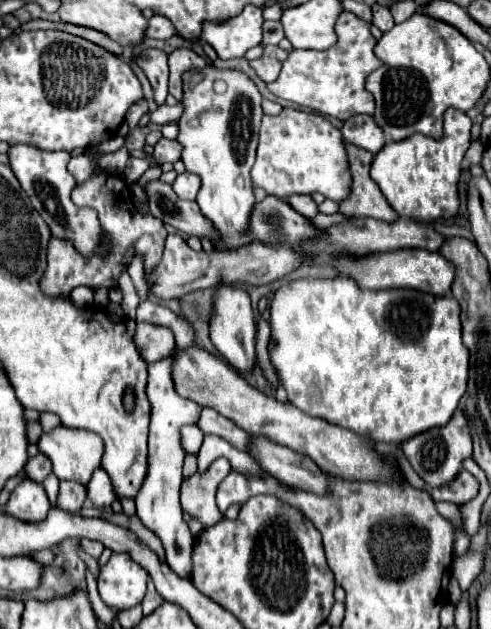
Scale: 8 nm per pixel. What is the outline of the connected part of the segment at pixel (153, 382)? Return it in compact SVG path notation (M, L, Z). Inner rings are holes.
M173 356L157 360L149 364L149 380L147 380L147 398L153 406L153 422L149 428L149 468L145 482L135 498L137 502L137 516L141 522L153 530L163 546L165 546L165 562L173 572L177 572L181 578L189 578L189 558L193 550L193 534L187 528L187 524L181 518L181 506L179 506L179 488L183 480L183 460L185 450L181 444L181 428L187 424L197 424L201 406L197 406L193 400L181 398L175 392L173 386Z

